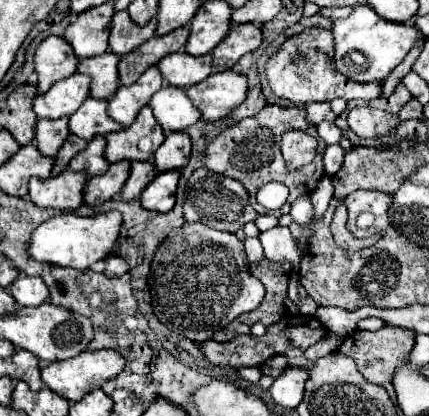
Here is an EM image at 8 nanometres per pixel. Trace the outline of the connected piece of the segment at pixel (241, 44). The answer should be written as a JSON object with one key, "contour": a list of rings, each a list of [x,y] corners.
{"contour":[[[254,23],[232,25],[220,47],[212,49],[212,71],[228,71],[246,53],[256,51],[262,43],[262,31]]]}

